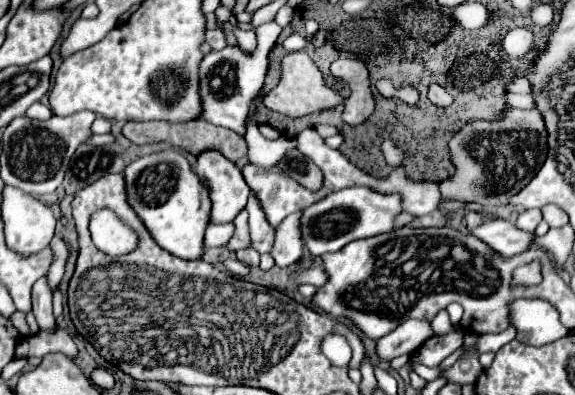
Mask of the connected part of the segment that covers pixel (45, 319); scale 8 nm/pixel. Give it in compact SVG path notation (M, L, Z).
M40 277L34 283L32 289L32 311L38 321L38 327L44 329L56 329L56 319L52 315L52 293L46 285L46 277Z

